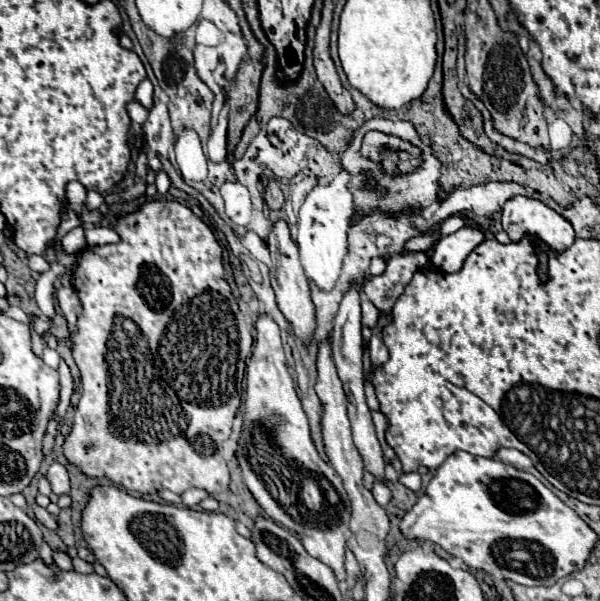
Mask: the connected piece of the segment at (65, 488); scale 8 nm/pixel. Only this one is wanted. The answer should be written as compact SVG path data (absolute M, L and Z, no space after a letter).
M53 462L49 472L47 472L47 480L51 484L51 490L61 496L61 494L69 494L69 476L67 476L67 470L59 464L59 462Z

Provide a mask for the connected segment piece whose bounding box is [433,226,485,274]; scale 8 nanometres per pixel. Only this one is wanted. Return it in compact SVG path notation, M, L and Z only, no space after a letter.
M467 226L457 230L451 236L445 236L439 240L437 248L435 248L435 256L433 262L439 270L453 274L459 272L465 258L471 254L471 250L475 246L479 246L485 240L483 232L477 226Z

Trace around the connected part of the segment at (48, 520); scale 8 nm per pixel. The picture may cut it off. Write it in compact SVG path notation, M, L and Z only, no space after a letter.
M35 506L33 508L33 512L35 512L35 518L43 524L43 526L47 526L47 528L51 528L51 530L55 530L57 528L57 522L55 522L55 518L45 510L45 508L41 508L41 506Z

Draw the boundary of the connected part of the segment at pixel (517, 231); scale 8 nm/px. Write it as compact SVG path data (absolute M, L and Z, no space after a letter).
M515 196L507 200L501 222L511 242L519 242L525 236L533 236L549 244L551 250L559 254L575 242L573 226L555 210L533 198Z

